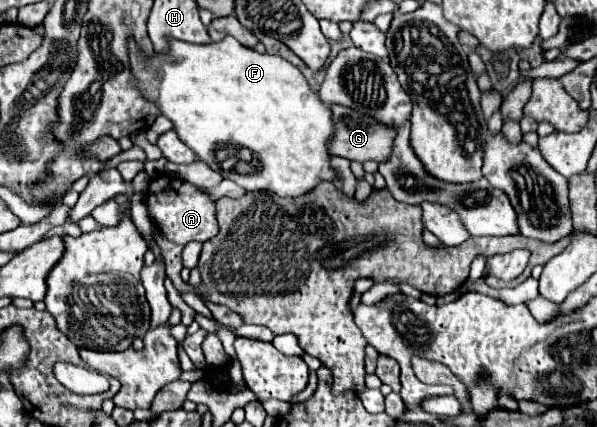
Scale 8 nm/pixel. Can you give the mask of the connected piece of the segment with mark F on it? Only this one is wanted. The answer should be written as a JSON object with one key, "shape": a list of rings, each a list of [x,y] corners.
{"shape":[[[225,37],[219,43],[207,45],[193,45],[185,41],[173,41],[169,55],[153,55],[151,61],[145,61],[143,55],[137,51],[133,41],[131,47],[131,69],[137,79],[137,85],[145,99],[157,103],[161,113],[173,121],[173,129],[177,131],[179,139],[191,147],[197,157],[209,163],[213,169],[215,163],[215,149],[223,145],[239,145],[251,149],[251,153],[259,159],[261,167],[253,175],[239,175],[231,173],[225,177],[233,179],[245,191],[269,191],[279,197],[301,197],[311,193],[321,181],[337,181],[337,173],[331,167],[331,153],[329,141],[333,139],[333,117],[331,109],[321,103],[319,95],[309,89],[307,79],[303,73],[291,65],[289,61],[257,53],[239,45],[233,37]]]}

